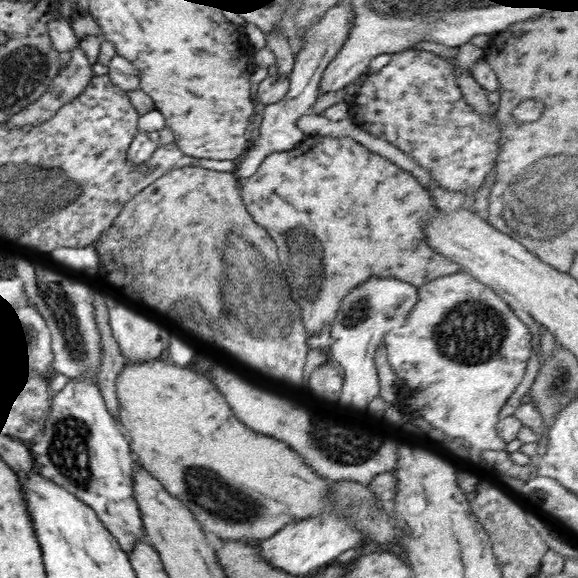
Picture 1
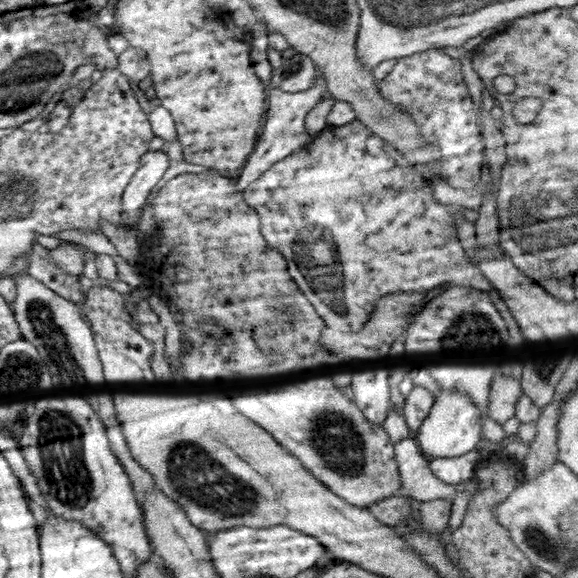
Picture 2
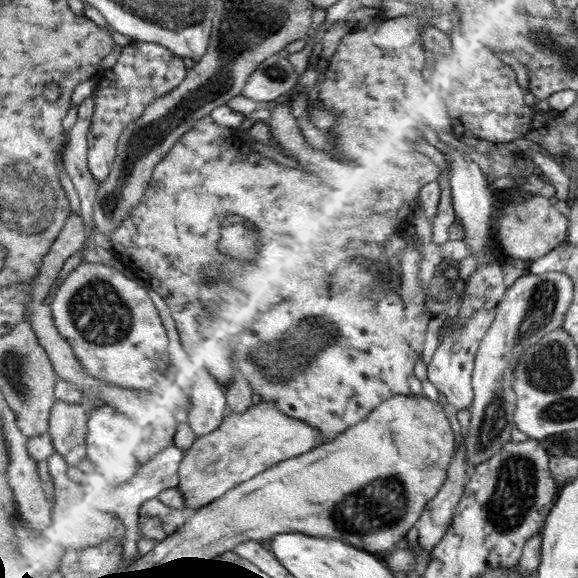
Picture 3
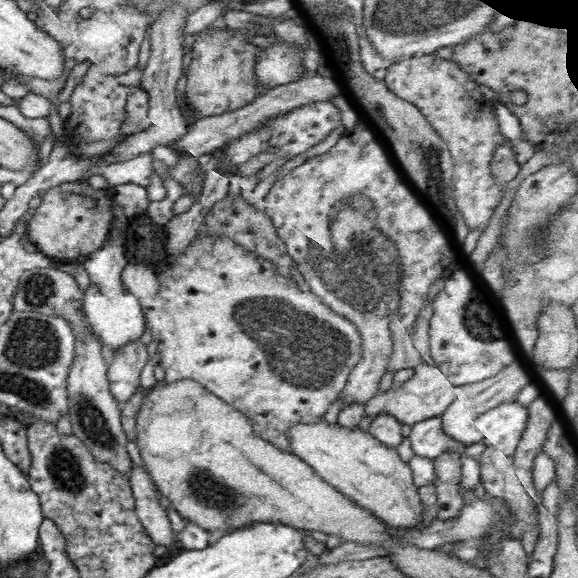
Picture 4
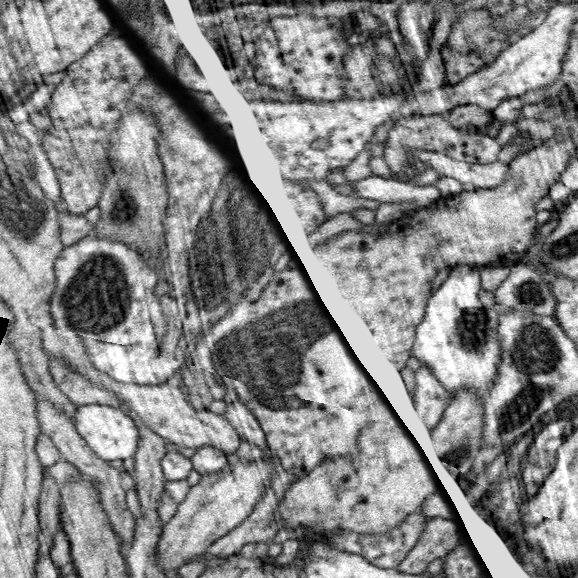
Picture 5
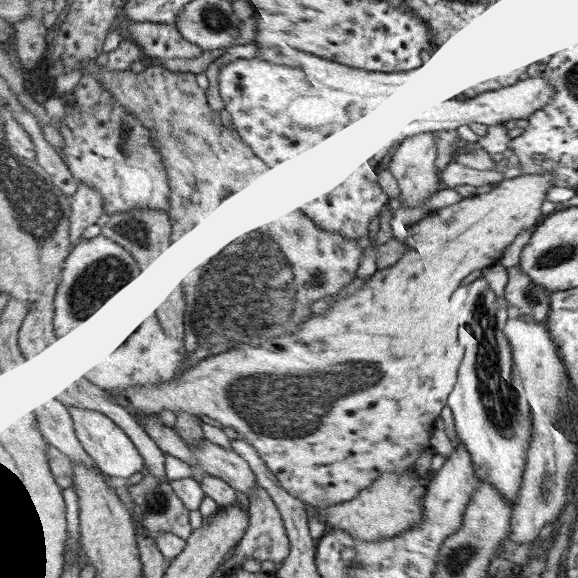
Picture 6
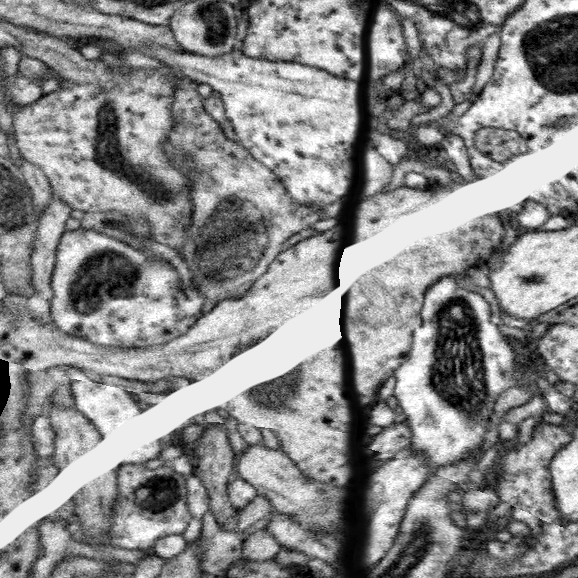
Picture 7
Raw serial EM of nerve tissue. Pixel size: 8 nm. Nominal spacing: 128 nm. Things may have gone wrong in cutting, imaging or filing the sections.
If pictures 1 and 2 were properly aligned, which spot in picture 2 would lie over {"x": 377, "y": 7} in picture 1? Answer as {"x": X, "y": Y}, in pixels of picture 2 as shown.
{"x": 386, "y": 8}

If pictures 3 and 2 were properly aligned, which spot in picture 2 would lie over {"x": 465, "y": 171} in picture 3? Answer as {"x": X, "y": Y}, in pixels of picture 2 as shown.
{"x": 131, "y": 202}

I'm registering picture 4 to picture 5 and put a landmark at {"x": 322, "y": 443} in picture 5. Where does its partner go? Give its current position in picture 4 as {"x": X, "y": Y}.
{"x": 270, "y": 427}

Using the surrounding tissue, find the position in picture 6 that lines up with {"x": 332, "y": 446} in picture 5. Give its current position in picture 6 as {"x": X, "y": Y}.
{"x": 331, "y": 474}

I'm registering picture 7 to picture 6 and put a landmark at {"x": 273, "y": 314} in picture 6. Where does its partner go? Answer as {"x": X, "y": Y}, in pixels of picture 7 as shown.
{"x": 261, "y": 263}

